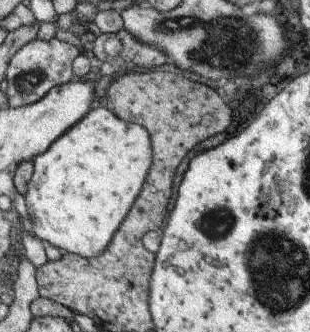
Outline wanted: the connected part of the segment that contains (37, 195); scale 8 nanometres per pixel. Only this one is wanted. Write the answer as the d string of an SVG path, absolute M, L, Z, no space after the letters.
M103 104L63 133L47 151L32 159L34 171L24 194L31 227L45 245L60 247L83 258L100 255L131 210L151 166L149 133L135 123L122 121Z

